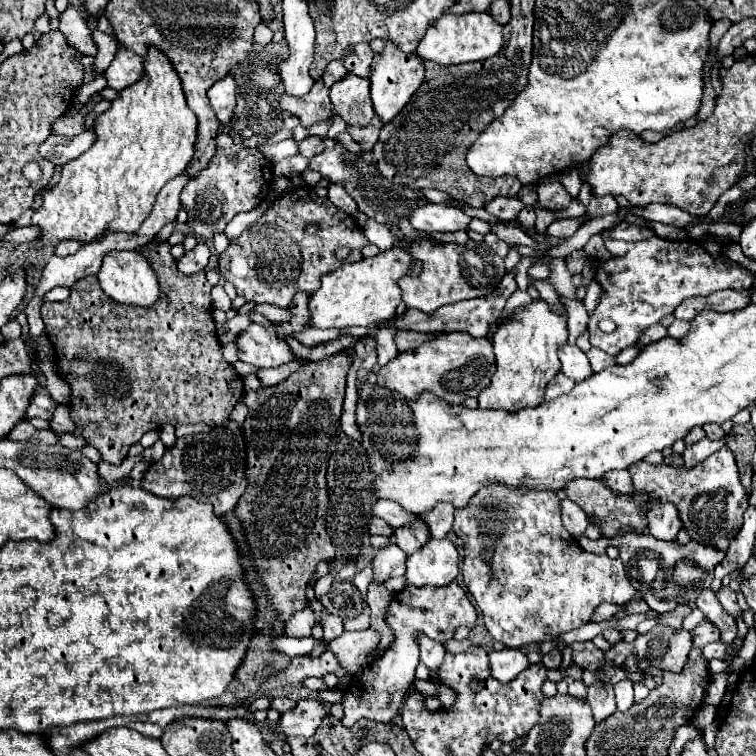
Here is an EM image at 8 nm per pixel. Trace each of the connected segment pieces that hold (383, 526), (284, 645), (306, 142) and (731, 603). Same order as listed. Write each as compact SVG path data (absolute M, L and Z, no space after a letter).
M372 518L370 522L370 534L380 534L380 536L392 536L394 534L394 528L388 526L384 520L380 518Z
M280 636L280 638L272 638L272 644L270 648L294 658L294 656L302 656L302 654L308 654L312 652L314 648L314 638L308 636L308 638L290 638L290 636Z
M308 136L302 142L298 142L298 154L304 158L312 158L320 152L324 152L324 144L322 144L322 138L318 136Z
M722 586L722 590L716 594L716 598L718 598L720 604L724 606L724 610L728 610L728 614L738 616L740 606L738 606L738 602L736 602L736 592L732 592L730 586Z

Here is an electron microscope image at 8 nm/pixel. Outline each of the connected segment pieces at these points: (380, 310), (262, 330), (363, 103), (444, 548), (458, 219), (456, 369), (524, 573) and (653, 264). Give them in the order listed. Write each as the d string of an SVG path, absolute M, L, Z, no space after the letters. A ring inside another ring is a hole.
M398 246L380 252L374 258L362 258L358 262L342 264L338 270L332 270L322 276L322 286L318 292L310 296L310 328L352 328L364 326L368 328L374 322L390 320L396 314L396 306L402 302L398 278L412 268L412 274L418 274L418 262L414 262L408 250L400 250Z
M250 324L236 336L238 358L258 368L274 368L294 360L294 354L284 338L278 336L276 328Z
M348 72L330 88L330 100L336 114L350 126L366 126L374 116L368 78Z
M432 538L422 550L408 556L404 578L412 586L450 584L458 576L458 562L458 550L448 538Z
M426 204L422 208L416 208L408 216L408 220L416 230L422 232L456 232L466 230L472 218L458 208L444 204Z
M448 332L438 338L424 342L414 350L406 350L388 362L378 372L378 384L386 386L392 392L402 394L404 398L416 398L420 392L432 392L434 396L462 404L468 396L478 396L484 390L494 374L494 350L488 338L474 338L470 334Z
M488 486L486 490L480 490L466 508L454 512L452 530L464 540L466 554L462 574L468 592L482 612L484 626L494 640L504 642L508 648L548 642L558 634L586 624L598 604L624 604L636 596L620 558L612 560L606 554L588 554L566 532L560 520L560 500L556 494L526 494L526 490Z
M658 236L640 242L624 242L624 240L604 240L608 252L616 258L602 262L596 268L594 280L600 284L602 294L598 298L598 306L590 316L588 334L590 344L604 350L606 354L616 356L628 346L634 346L640 332L656 322L662 316L672 314L676 306L692 296L710 296L714 292L732 288L744 290L752 288L754 274L744 266L730 262L728 258L712 258L702 244L696 240L662 240ZM602 318L612 318L616 322L616 330L612 334L604 334L598 328Z

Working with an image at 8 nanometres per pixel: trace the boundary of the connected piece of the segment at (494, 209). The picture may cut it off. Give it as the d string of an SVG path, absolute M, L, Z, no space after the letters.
M496 196L490 202L486 202L484 210L488 214L494 214L496 218L510 222L518 216L518 212L522 210L522 202L518 198L508 198L508 196Z

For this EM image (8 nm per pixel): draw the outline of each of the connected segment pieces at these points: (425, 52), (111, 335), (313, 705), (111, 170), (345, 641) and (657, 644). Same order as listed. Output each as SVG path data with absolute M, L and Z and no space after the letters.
M470 12L470 14L444 14L438 22L430 24L424 38L420 40L416 54L424 60L438 62L442 66L450 64L464 64L464 62L476 62L486 60L500 52L504 40L502 40L502 26L488 14L488 12Z
M154 238L140 254L152 264L158 277L160 298L156 304L148 308L118 304L102 292L96 276L86 276L70 288L72 294L66 302L44 302L42 306L46 334L56 352L56 372L72 390L70 418L76 424L74 436L84 438L86 444L102 454L104 462L114 466L120 466L128 448L140 442L144 432L156 430L158 424L222 424L244 396L244 382L222 358L222 348L216 340L210 300L212 286L206 282L204 272L184 276L176 268L168 240L160 242Z
M304 698L298 702L298 706L294 710L288 710L282 714L280 722L274 728L274 738L278 736L276 732L280 732L286 738L290 738L290 736L310 738L310 736L314 736L314 732L320 726L324 716L326 716L326 710L322 708L320 700Z
M150 46L144 56L144 78L120 90L112 100L112 106L98 116L92 130L96 132L96 142L78 158L62 166L60 180L50 188L50 192L44 194L42 206L32 216L32 224L42 228L40 240L52 246L62 240L80 240L86 244L106 232L136 232L150 216L162 186L170 178L182 174L182 170L188 166L194 154L198 118L186 104L182 80L168 56L156 46Z
M372 628L360 630L360 632L344 632L340 638L332 640L328 644L328 650L332 650L342 666L350 670L352 674L360 674L366 666L368 654L372 654L380 644L380 634Z
M656 624L650 632L638 636L632 644L634 652L650 666L668 672L680 672L688 662L692 636L686 630L674 630L670 626Z

